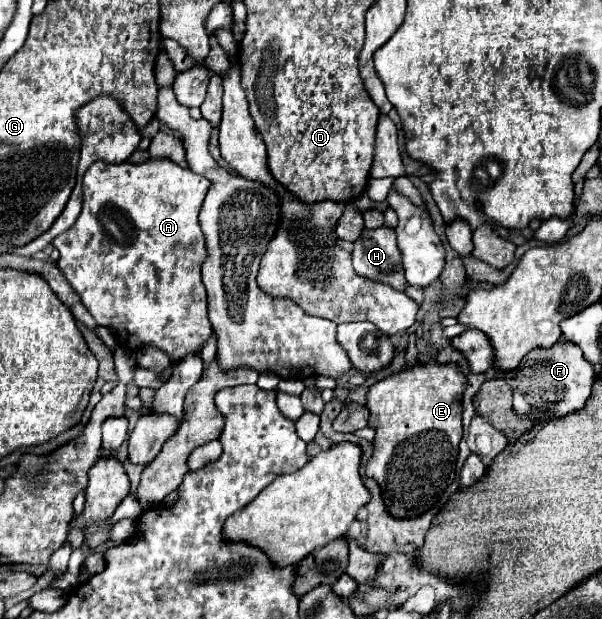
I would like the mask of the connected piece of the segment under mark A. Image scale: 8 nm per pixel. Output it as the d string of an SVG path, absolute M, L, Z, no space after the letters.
M148 159L140 165L134 163L106 163L106 161L96 161L84 175L84 207L82 213L78 217L78 221L64 231L62 235L58 235L54 239L54 247L60 251L60 259L58 259L58 267L62 269L64 277L68 279L68 283L72 285L72 289L78 293L78 297L82 299L82 303L86 305L86 309L92 313L92 317L96 319L98 325L108 325L114 329L114 333L118 335L120 343L128 349L138 349L140 345L154 345L158 349L162 349L172 361L180 361L184 359L188 353L198 353L202 349L202 345L206 343L206 339L212 335L212 325L208 321L208 309L206 309L206 289L202 285L202 275L200 275L200 265L206 257L206 249L204 249L204 235L198 223L198 213L200 207L204 203L206 191L208 191L208 181L196 173L192 173L190 169L184 169L168 159Z

